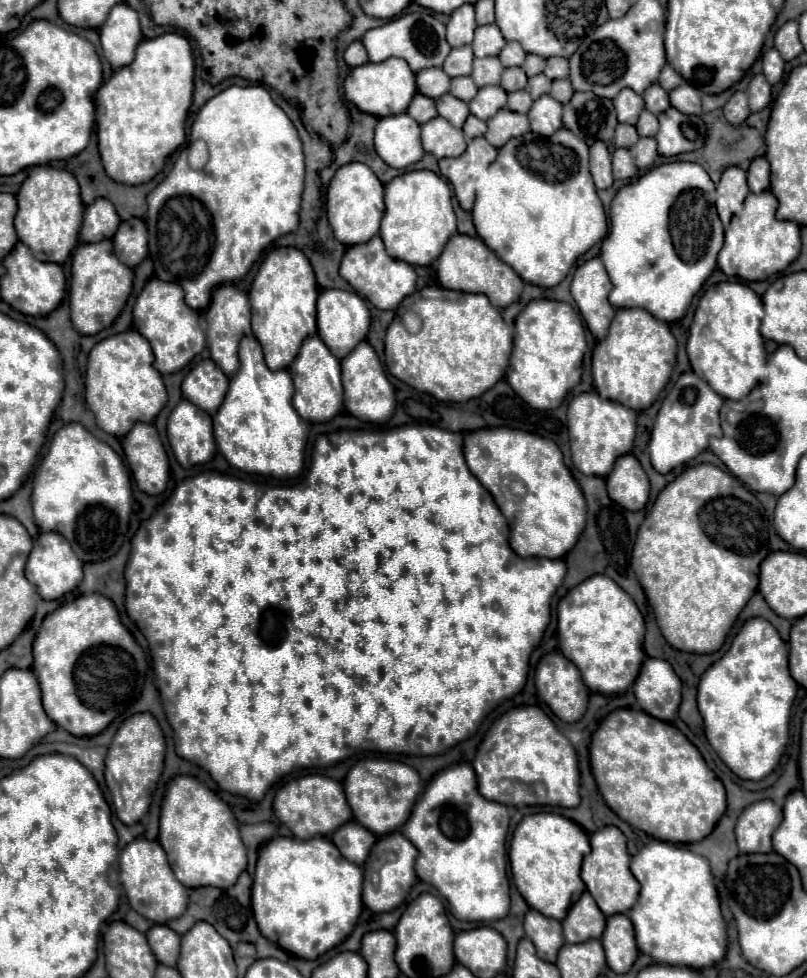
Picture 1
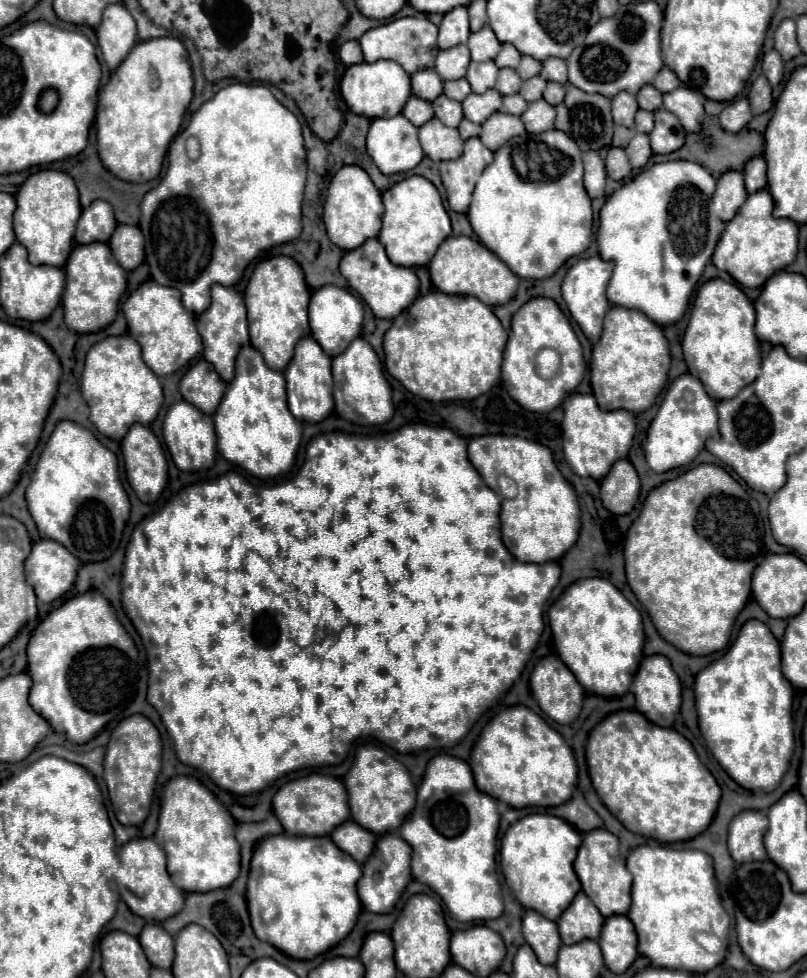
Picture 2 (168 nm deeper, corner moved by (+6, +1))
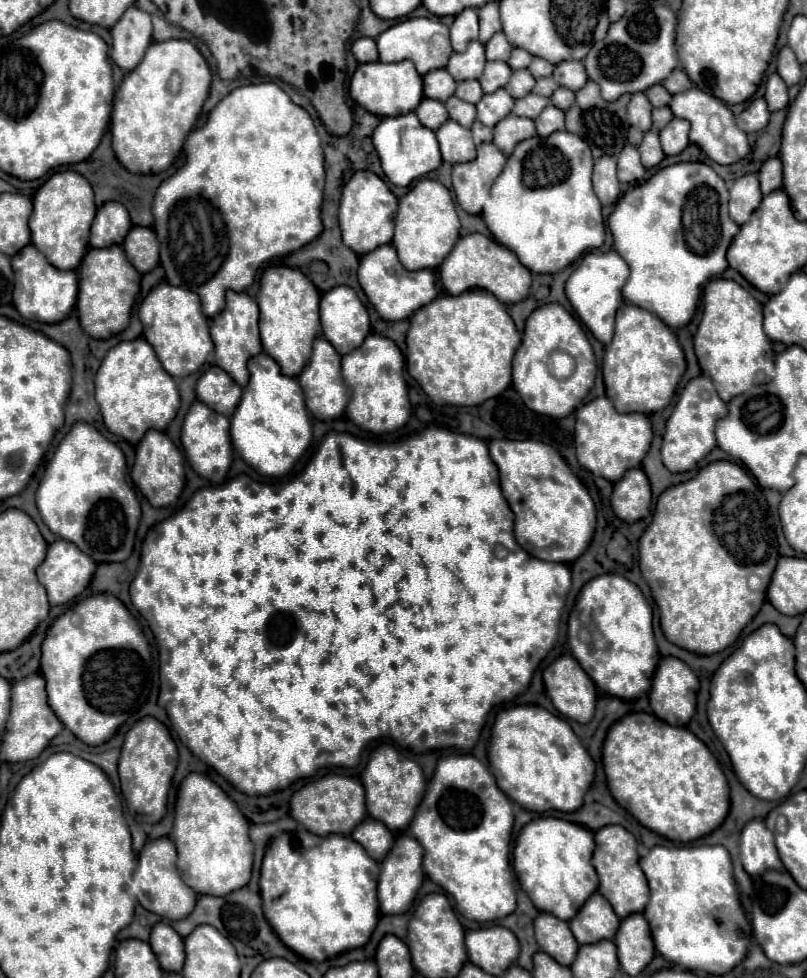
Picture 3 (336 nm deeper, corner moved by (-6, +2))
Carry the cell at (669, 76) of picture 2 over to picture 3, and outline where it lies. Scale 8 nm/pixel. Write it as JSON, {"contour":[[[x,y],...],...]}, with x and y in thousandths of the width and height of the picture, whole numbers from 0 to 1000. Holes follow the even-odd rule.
{"contour":[[[838,70],[838,72],[823,82],[823,90],[825,90],[830,96],[840,96],[840,94],[855,92],[855,90],[857,90],[857,84],[855,84],[855,80],[848,76],[845,70]]]}

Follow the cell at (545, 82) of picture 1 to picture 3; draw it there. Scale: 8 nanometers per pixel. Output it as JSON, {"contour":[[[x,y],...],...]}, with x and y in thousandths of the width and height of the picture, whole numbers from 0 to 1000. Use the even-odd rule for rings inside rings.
{"contour":[[[667,80],[667,82],[664,82],[664,88],[662,88],[662,94],[669,96],[669,98],[682,100],[689,90],[691,90],[691,86],[689,86],[684,80]]]}

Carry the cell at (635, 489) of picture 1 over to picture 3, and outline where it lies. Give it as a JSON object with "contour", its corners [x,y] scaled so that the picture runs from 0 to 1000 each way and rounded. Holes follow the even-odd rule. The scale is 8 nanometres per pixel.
{"contour":[[[783,479],[768,493],[761,495],[758,521],[768,532],[788,534],[805,524],[808,503],[803,487],[796,479]]]}

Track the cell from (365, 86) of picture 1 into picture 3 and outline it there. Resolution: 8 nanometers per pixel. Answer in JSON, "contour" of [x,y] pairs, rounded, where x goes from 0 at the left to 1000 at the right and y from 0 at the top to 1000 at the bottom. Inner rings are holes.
{"contour":[[[506,61],[476,65],[476,63],[458,63],[446,65],[434,82],[434,99],[445,108],[466,119],[491,119],[506,117],[515,112],[523,98],[523,78],[515,74],[513,65]]]}

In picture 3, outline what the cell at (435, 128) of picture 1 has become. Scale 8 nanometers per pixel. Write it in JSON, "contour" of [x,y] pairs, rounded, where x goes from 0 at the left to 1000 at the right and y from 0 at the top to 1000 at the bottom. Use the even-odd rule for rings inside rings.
{"contour":[[[553,123],[543,133],[540,141],[545,145],[548,164],[558,168],[568,166],[582,166],[590,162],[590,149],[585,143],[585,135],[575,129],[570,129],[563,123]]]}

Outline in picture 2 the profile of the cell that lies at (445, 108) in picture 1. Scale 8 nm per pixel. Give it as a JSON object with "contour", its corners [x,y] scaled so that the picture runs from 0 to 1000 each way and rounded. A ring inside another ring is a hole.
{"contour":[[[545,97],[538,105],[538,116],[540,120],[553,128],[553,130],[568,130],[568,126],[572,124],[572,107],[568,103],[560,103],[555,101],[553,97]]]}

